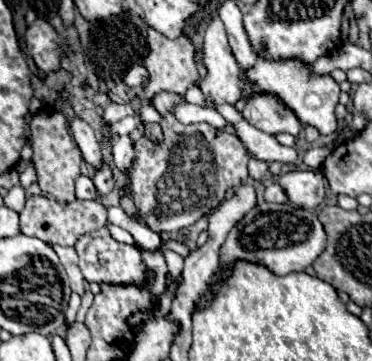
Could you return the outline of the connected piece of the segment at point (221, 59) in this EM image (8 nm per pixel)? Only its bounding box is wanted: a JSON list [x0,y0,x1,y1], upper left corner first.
[200,18,240,106]

